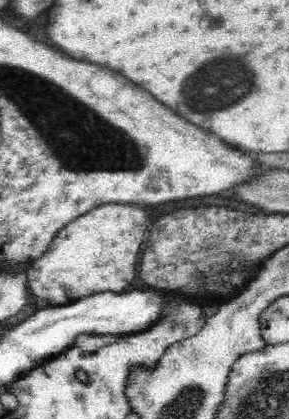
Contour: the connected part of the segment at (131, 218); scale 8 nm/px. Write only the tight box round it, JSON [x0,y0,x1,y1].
[28,203,145,305]

